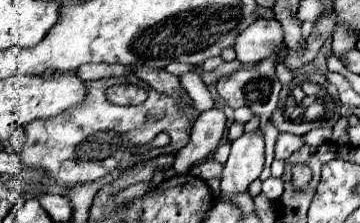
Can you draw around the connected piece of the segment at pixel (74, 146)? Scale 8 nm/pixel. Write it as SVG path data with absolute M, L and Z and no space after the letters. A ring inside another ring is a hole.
M134 74L120 76L120 78L102 78L84 82L86 86L86 100L72 110L66 110L64 114L58 114L48 120L36 120L26 126L26 144L20 154L22 163L34 168L44 168L46 174L56 180L58 184L84 184L92 180L100 180L106 174L110 174L116 168L128 168L142 160L156 158L160 154L174 154L190 140L190 124L192 118L198 116L194 108L182 110L180 104L176 104L174 98L168 98L166 94L160 94L144 84L144 90L148 92L146 102L138 106L114 106L106 100L104 92L106 88L114 84L144 84ZM160 132L170 134L170 144L164 148L152 148L146 154L130 154L128 148L136 144L150 144ZM28 162L48 162L48 164L28 164Z

